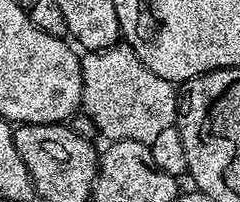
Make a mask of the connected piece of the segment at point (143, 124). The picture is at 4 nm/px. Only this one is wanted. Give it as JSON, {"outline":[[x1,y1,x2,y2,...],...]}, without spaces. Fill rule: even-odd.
{"outline":[[118,43,101,51,86,52,81,58,82,65,82,110,97,125,100,134,110,142,135,140,150,144,162,130,174,126,178,118,178,92,167,79,157,77,144,65,126,43]]}

